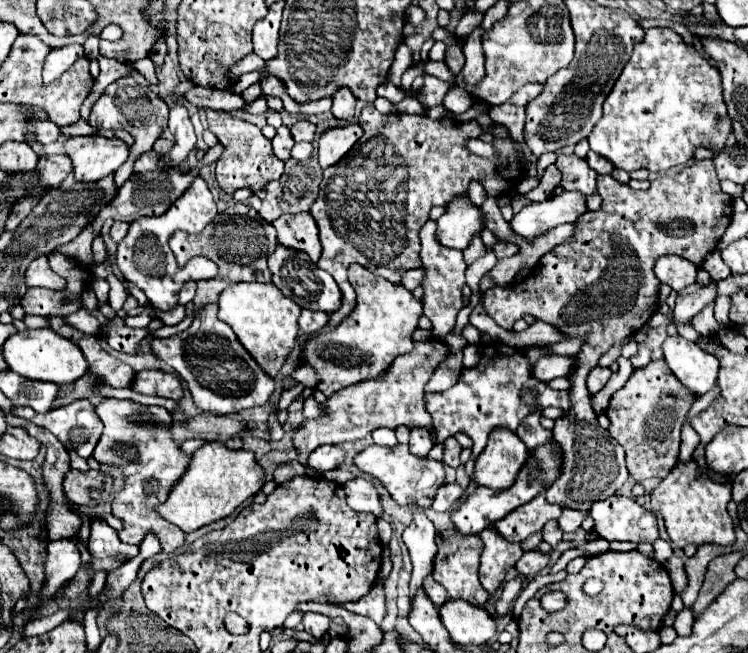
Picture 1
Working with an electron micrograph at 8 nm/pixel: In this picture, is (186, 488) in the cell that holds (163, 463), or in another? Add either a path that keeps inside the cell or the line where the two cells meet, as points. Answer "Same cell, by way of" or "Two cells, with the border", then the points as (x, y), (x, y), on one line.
Two cells, with the border (178, 527), (164, 520), (162, 515), (158, 514), (157, 507), (161, 506), (169, 498), (170, 490), (186, 473), (188, 464), (192, 461), (193, 453)

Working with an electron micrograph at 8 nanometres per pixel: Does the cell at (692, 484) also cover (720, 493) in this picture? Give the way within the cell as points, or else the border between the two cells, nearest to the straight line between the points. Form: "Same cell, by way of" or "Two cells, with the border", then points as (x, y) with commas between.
Same cell, by way of (714, 499)

